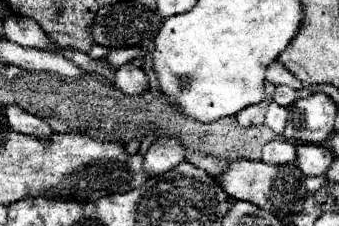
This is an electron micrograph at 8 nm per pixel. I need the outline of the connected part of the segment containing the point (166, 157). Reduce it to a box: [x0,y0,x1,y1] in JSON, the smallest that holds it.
[144,137,186,175]

